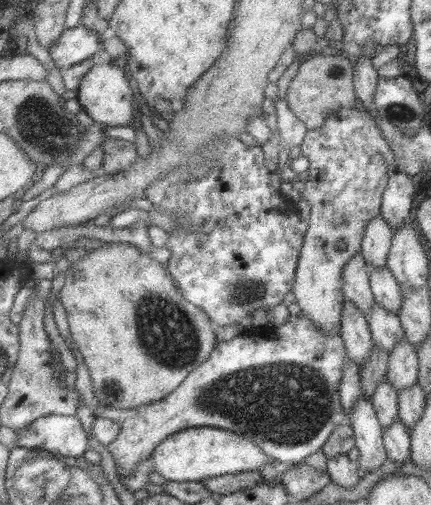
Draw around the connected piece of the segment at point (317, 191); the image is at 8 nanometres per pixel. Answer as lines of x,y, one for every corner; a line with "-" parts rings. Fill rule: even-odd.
360,106
340,108
330,114
322,126
307,130
301,153
310,163
302,198
312,209
300,248
293,293
304,316
324,334
334,334
341,330
345,302
342,269
346,261
361,251
368,221
381,215
382,197
390,180
394,153
388,139
380,133
376,119
-
376,153
384,156
383,164
372,164
372,155
-
338,218
342,224
336,223
-
338,242
344,242
346,247
338,249

